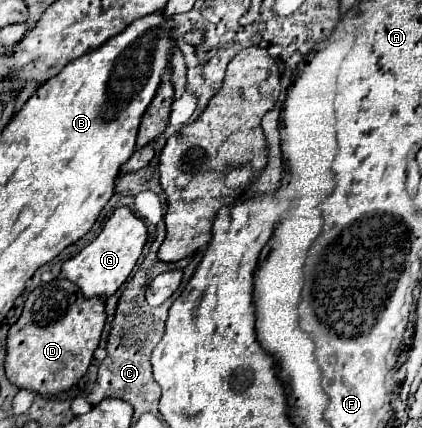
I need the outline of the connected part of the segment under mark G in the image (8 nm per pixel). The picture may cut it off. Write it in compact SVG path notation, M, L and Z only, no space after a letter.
M119 207L109 221L103 225L103 231L99 233L99 237L87 245L81 253L77 253L73 259L63 263L63 275L77 283L81 287L81 291L89 297L97 295L97 297L109 297L113 295L131 275L133 267L137 265L137 259L147 243L147 225L143 223L143 219L139 219L129 207Z

